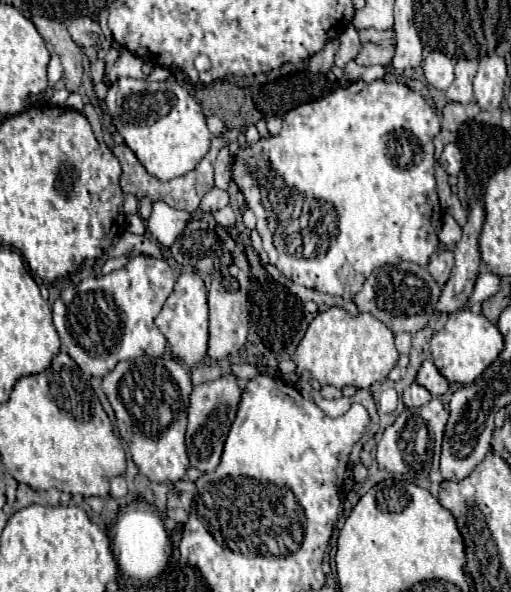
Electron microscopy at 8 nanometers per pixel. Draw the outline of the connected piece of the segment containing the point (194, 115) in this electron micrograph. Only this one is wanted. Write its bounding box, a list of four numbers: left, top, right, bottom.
[106,77,212,181]

